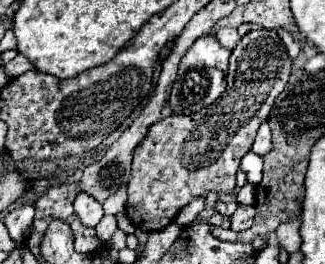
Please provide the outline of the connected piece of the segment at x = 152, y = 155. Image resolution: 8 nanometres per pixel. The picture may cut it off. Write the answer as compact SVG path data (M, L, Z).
M250 30L232 50L230 68L228 68L228 88L226 92L208 108L180 116L172 114L156 124L150 126L142 146L134 150L134 164L132 164L132 178L128 182L128 202L126 202L126 218L132 222L134 228L144 232L162 230L164 226L172 224L176 214L188 206L194 198L206 198L210 192L216 194L232 194L236 188L236 172L240 168L240 160L244 154L250 152L252 142L256 138L258 126L268 118L276 96L284 90L288 76L290 76L292 60L282 44L280 36L274 30Z

